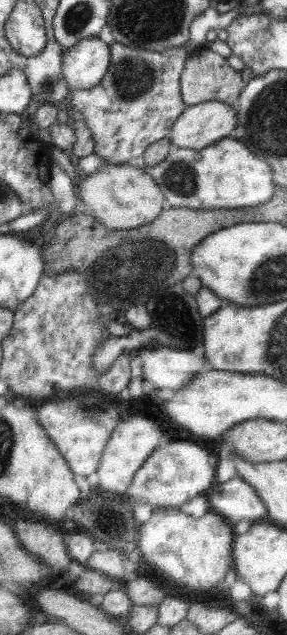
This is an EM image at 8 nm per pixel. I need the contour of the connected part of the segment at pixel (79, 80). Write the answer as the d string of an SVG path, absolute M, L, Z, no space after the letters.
M99 37L86 38L65 50L62 79L71 92L89 90L101 82L109 64L110 45Z

